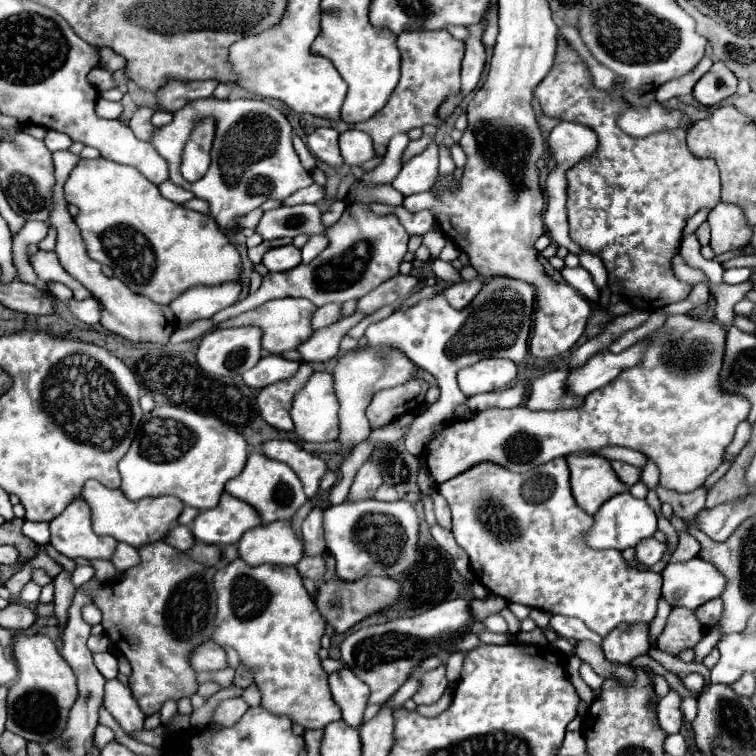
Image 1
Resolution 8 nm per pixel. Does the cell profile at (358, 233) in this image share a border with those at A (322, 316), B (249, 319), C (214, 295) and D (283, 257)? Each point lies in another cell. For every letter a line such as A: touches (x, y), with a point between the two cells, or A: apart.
A: touches (329, 303)
B: touches (268, 301)
C: touches (224, 308)
D: touches (279, 271)

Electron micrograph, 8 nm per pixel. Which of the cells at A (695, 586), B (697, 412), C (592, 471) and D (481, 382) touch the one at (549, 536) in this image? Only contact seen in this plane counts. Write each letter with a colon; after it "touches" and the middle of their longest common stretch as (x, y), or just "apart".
A: touches (661, 585)
B: touches (500, 466)
C: touches (572, 492)
D: apart

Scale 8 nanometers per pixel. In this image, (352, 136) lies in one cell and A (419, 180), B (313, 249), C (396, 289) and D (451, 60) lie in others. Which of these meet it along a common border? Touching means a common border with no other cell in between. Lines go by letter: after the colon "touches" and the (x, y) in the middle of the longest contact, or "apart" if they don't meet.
A: apart
B: apart
C: apart
D: touches (368, 135)

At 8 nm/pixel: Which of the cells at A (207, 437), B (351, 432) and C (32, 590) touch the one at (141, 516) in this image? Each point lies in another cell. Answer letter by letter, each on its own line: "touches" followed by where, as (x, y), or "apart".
A: touches (152, 497)
B: apart
C: apart

